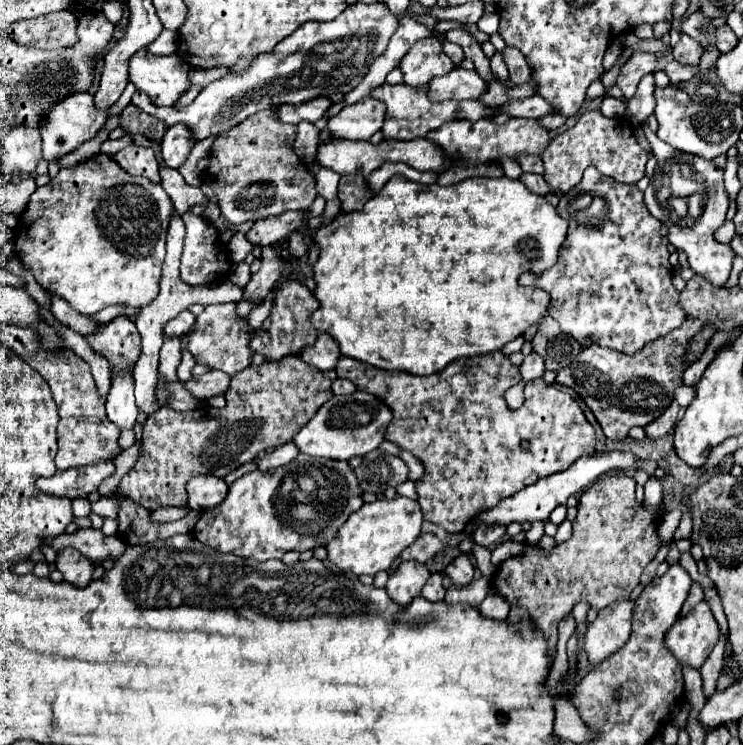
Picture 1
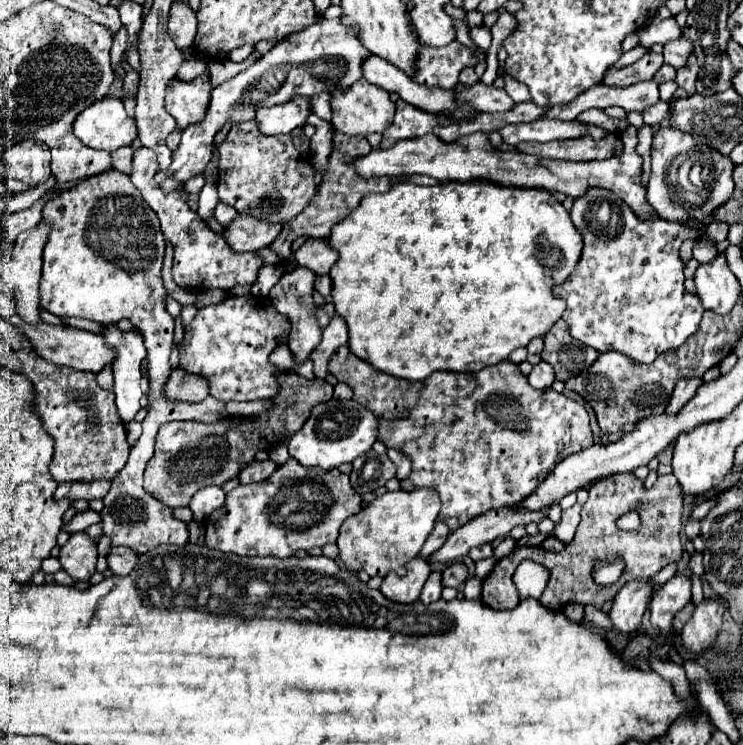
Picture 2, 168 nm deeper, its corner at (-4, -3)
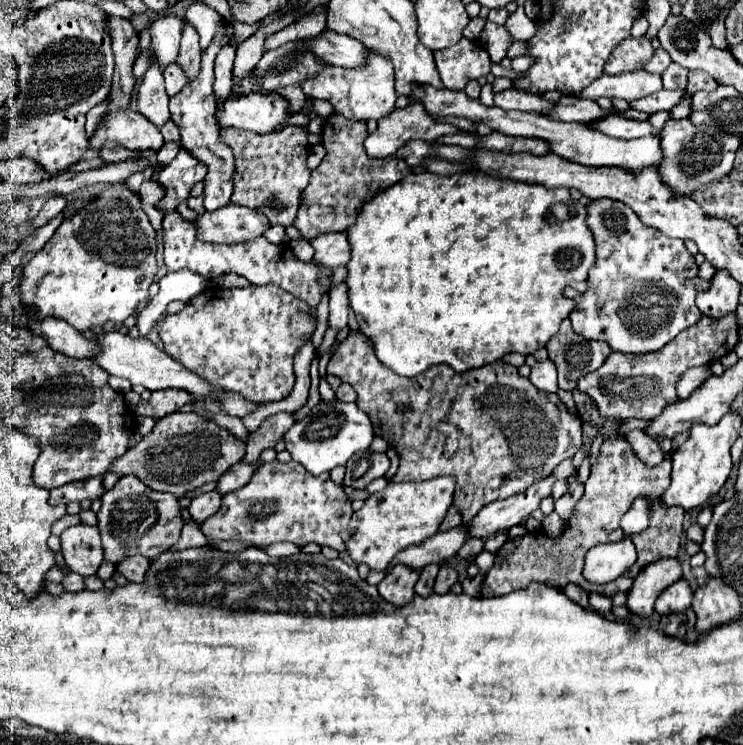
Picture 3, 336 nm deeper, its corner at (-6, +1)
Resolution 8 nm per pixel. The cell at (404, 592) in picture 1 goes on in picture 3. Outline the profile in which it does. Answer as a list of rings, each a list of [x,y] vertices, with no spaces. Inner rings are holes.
[[[398,564],[378,584],[378,592],[388,604],[400,608],[414,598],[414,584],[418,582],[418,576],[420,576],[418,570],[408,570],[408,566]]]

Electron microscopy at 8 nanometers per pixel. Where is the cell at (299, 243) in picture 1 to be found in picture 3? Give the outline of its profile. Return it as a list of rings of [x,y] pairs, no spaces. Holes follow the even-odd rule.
[[[330,232],[314,238],[310,242],[316,250],[314,260],[328,266],[328,268],[338,268],[346,266],[350,262],[350,244],[348,244],[348,234],[346,232]]]

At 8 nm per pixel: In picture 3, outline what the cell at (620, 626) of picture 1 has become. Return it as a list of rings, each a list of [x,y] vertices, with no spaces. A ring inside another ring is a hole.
[[[662,558],[658,562],[652,562],[638,574],[632,590],[628,592],[628,610],[648,618],[654,612],[656,598],[680,578],[682,568],[676,558]]]

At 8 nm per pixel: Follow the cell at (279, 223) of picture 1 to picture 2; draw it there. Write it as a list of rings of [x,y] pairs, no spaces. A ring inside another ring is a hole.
[[[238,214],[236,222],[226,228],[226,242],[236,252],[256,252],[260,248],[268,248],[276,236],[280,234],[282,224],[270,224],[248,214]]]

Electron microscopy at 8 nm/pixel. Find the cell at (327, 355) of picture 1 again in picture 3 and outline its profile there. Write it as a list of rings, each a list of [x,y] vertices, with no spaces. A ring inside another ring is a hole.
[[[342,282],[330,290],[330,328],[342,330],[344,326],[348,326],[348,306],[348,286],[346,282]]]

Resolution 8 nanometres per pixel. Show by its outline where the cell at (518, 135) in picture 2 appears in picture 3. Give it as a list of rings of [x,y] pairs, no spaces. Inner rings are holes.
[[[624,116],[604,118],[604,122],[594,122],[592,128],[600,130],[608,136],[614,136],[614,138],[642,138],[642,136],[650,136],[650,134],[660,134],[660,130],[652,128],[652,124],[648,120],[638,122],[638,120],[628,120]]]

